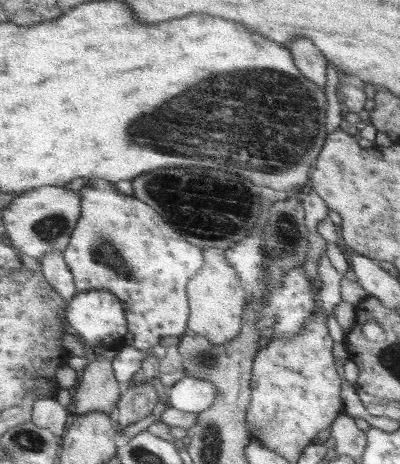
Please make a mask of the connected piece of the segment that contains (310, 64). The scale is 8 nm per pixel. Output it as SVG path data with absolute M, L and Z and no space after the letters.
M300 37L288 49L292 49L292 53L296 53L296 61L300 61L300 69L304 69L304 73L308 73L308 79L316 81L316 85L325 90L326 59L312 45L312 41Z

